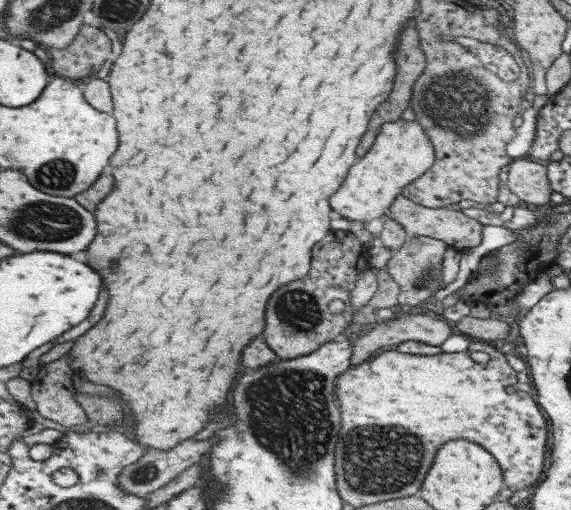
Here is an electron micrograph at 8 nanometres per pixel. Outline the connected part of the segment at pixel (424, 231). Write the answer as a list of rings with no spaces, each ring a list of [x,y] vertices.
[[[403,194],[396,199],[392,209],[386,214],[387,217],[397,220],[408,234],[409,239],[418,237],[431,237],[441,239],[449,247],[454,248],[461,254],[465,251],[478,248],[483,242],[483,224],[475,218],[469,218],[463,212],[455,212],[450,208],[429,208],[420,203],[413,202]]]

